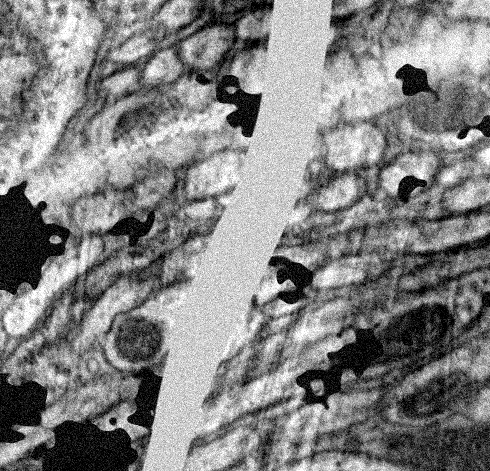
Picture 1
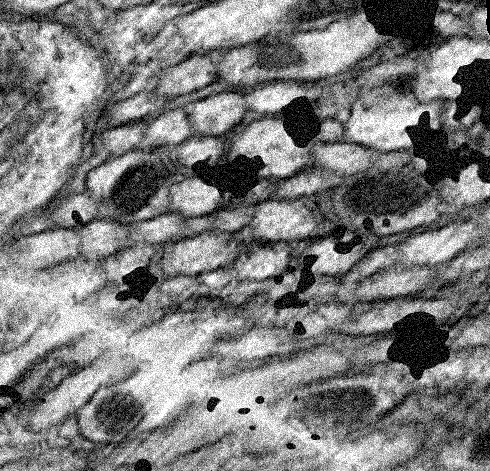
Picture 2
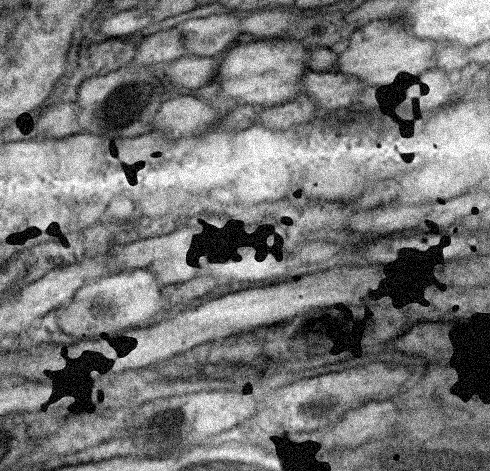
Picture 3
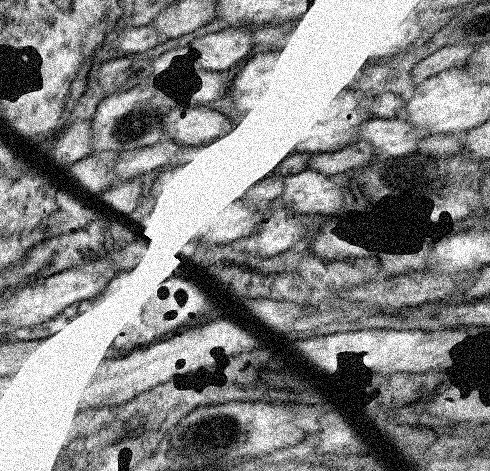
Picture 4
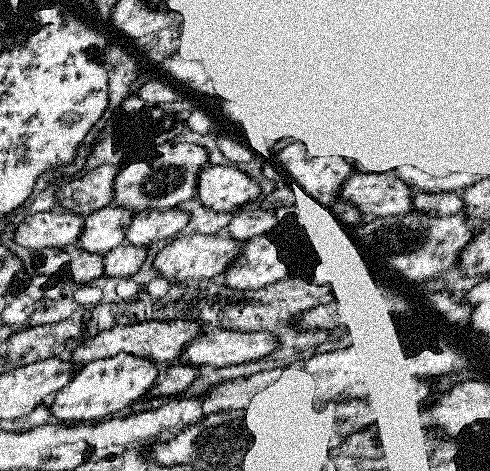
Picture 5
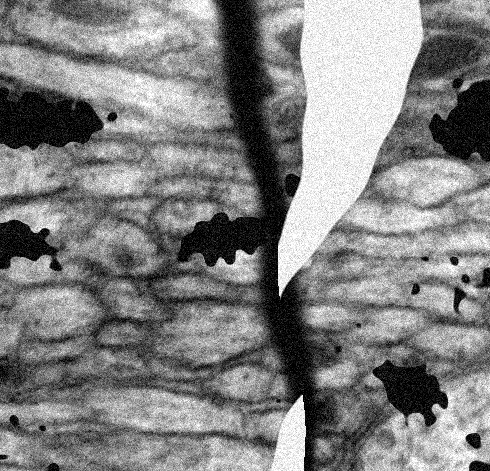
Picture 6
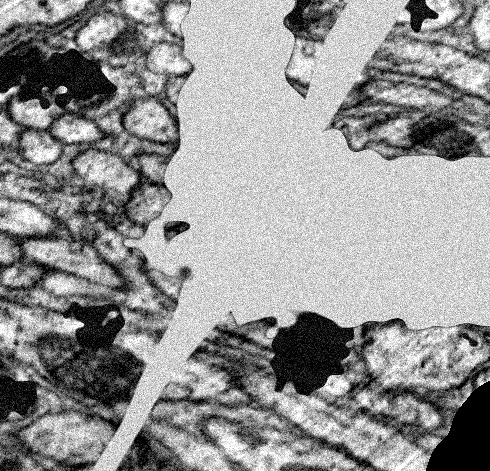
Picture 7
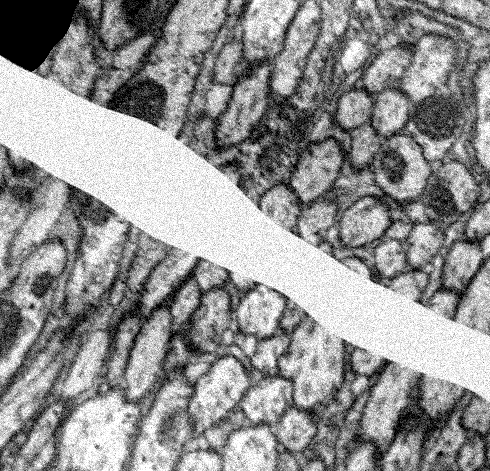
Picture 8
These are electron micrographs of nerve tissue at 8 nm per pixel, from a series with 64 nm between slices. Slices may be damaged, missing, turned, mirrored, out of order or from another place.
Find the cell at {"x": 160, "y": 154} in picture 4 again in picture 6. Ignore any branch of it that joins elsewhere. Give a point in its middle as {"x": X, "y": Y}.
{"x": 324, "y": 316}

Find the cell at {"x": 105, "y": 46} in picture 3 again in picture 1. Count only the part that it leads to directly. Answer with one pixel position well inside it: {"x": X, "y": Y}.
{"x": 128, "y": 80}

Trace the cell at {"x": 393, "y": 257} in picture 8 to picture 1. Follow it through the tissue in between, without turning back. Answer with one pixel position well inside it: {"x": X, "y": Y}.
{"x": 194, "y": 89}

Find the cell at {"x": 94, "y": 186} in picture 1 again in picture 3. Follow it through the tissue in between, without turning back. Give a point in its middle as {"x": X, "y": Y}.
{"x": 41, "y": 157}

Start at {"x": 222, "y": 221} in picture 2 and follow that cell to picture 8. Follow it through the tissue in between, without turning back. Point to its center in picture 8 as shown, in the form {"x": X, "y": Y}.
{"x": 315, "y": 220}

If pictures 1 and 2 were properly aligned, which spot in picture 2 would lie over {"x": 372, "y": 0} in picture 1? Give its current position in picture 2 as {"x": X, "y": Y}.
{"x": 347, "y": 68}

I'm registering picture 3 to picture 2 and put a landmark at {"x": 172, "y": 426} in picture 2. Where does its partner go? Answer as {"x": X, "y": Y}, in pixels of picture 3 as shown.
{"x": 153, "y": 328}

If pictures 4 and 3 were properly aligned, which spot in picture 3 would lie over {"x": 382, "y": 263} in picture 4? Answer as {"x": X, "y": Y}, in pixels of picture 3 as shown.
{"x": 344, "y": 204}

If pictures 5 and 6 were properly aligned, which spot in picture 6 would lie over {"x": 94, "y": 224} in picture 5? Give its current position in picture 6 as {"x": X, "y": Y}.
{"x": 387, "y": 333}

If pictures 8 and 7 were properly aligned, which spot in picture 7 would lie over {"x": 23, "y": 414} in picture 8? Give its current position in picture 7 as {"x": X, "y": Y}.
{"x": 378, "y": 434}

